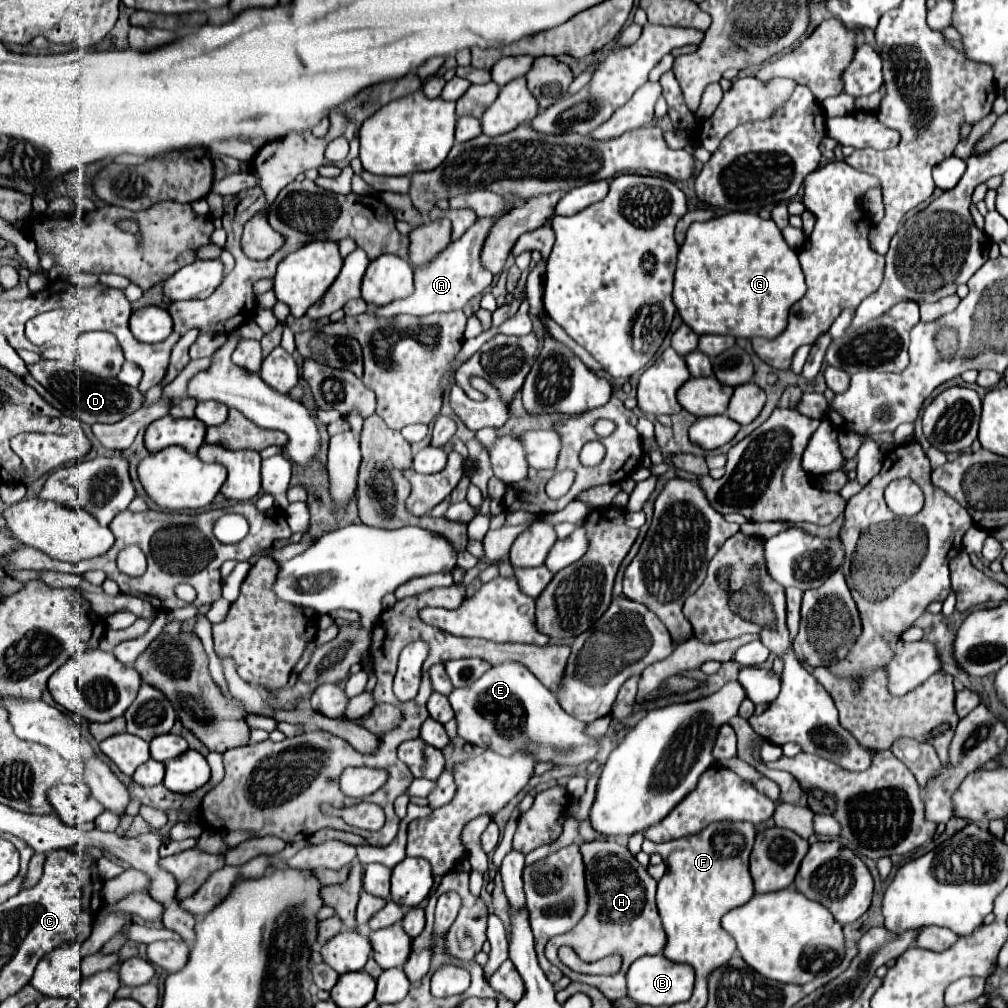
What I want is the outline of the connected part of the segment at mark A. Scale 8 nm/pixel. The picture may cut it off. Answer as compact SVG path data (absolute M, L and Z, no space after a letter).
M504 194L506 206L502 214L494 214L494 218L478 218L460 238L454 238L438 258L432 258L426 262L426 266L412 266L414 268L414 292L408 298L394 300L386 306L380 306L374 310L378 316L396 316L396 314L414 314L414 316L426 316L432 312L450 312L450 310L460 310L470 298L486 290L492 282L492 274L482 266L480 254L482 254L482 242L486 242L488 232L492 224L504 216L508 210L512 210L518 202L514 194Z

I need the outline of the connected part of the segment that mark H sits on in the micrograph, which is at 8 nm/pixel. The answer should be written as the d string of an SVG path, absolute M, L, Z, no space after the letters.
M592 840L580 846L580 854L586 866L586 890L588 890L588 910L582 920L562 936L552 938L546 944L546 958L562 968L558 960L558 948L562 944L572 946L574 952L584 960L600 960L612 954L622 956L624 966L622 972L612 976L580 976L570 980L580 980L584 984L596 986L608 1000L618 1000L626 994L624 974L634 960L646 954L660 954L666 944L666 934L662 930L662 922L656 910L656 880L648 874L648 870L628 852L624 844L616 840Z

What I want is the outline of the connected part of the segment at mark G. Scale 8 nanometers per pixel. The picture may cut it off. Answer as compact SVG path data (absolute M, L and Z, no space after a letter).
M728 212L708 222L694 222L678 252L674 274L674 304L682 320L696 334L730 334L734 338L776 338L788 320L788 310L806 292L798 254L784 242L774 220L764 220L752 212Z

